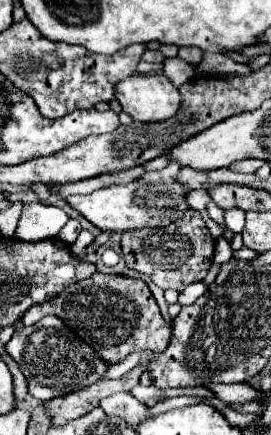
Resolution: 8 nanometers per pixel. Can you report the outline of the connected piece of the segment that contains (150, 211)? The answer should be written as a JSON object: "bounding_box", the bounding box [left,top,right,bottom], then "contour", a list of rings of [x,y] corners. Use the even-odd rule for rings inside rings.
{"bounding_box":[67,161,189,231],"contour":[[[171,161],[161,171],[149,171],[129,185],[111,185],[89,195],[73,195],[67,197],[67,203],[101,231],[129,231],[145,225],[165,227],[177,221],[177,217],[181,217],[181,213],[189,207],[185,201],[187,191],[175,183],[179,169],[181,165],[177,161]]]}

